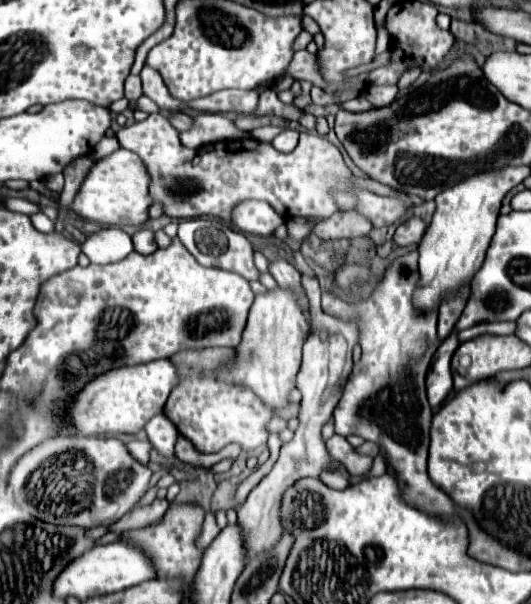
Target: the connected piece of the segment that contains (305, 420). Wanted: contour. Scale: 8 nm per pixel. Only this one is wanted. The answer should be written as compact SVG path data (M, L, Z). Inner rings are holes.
M301 275L301 284L306 290L310 302L310 320L313 333L304 344L304 358L300 372L296 376L296 388L302 394L300 412L298 412L298 428L294 430L294 438L280 448L280 456L274 462L270 474L266 474L260 484L248 494L246 502L238 508L238 522L244 528L248 560L258 552L268 550L276 544L282 532L280 522L280 506L284 492L302 478L318 478L328 466L334 462L326 450L322 438L322 426L332 416L340 400L340 392L352 372L352 348L358 344L358 328L354 322L336 320L334 316L324 314L321 308L321 288L316 277Z

